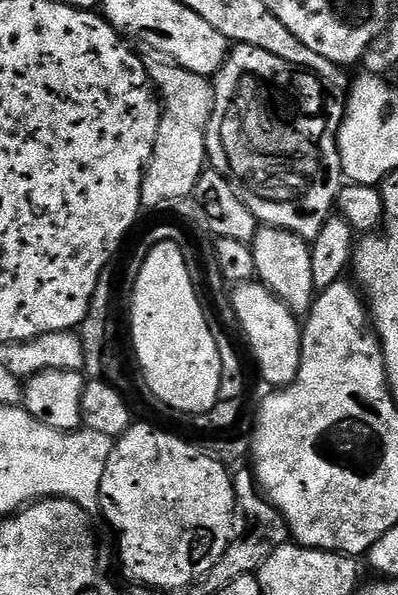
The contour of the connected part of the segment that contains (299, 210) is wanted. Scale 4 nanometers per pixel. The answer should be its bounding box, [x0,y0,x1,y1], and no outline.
[205,45,343,243]

